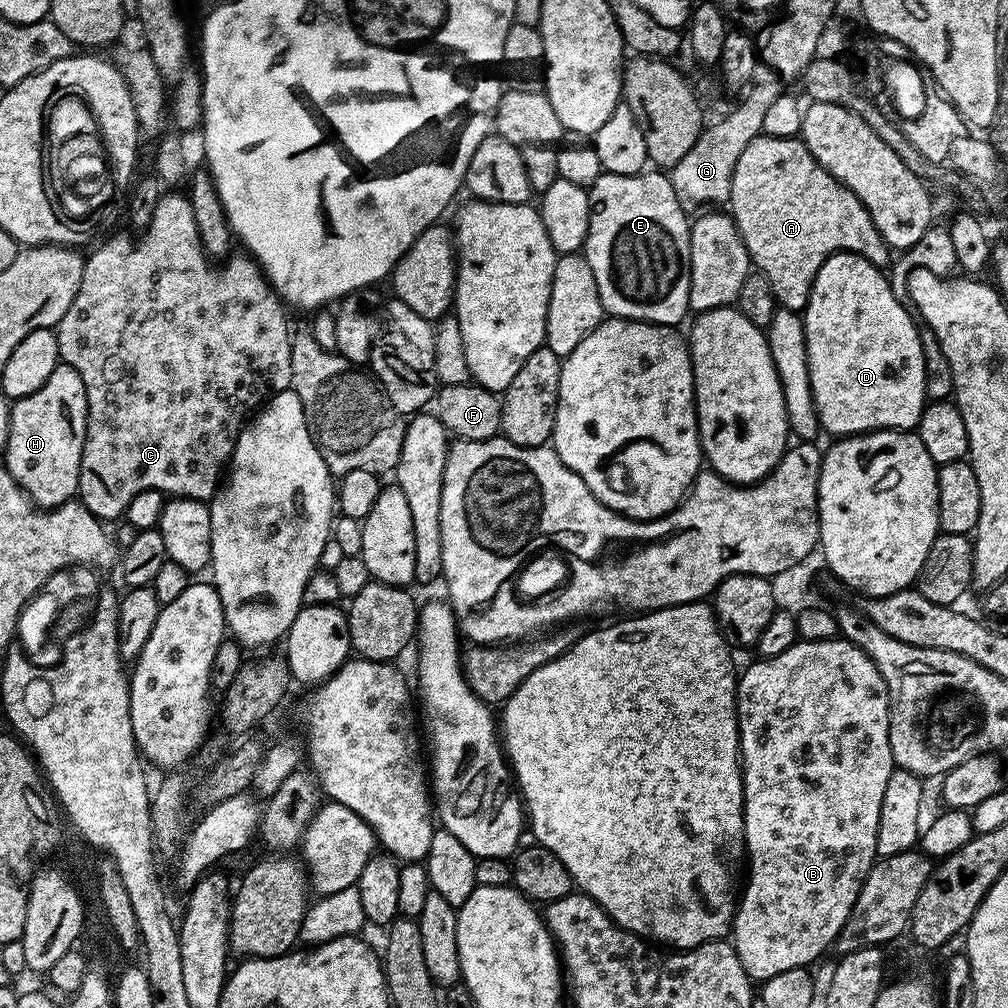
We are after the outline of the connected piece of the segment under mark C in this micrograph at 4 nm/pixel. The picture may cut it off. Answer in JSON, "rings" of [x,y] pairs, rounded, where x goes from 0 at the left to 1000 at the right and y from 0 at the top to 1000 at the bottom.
{"rings":[[[183,192],[160,193],[151,219],[138,234],[136,242],[127,234],[111,234],[100,246],[92,248],[91,255],[88,253],[83,260],[81,284],[77,284],[77,292],[73,292],[69,308],[65,308],[54,326],[61,358],[77,367],[81,383],[85,383],[87,422],[75,486],[78,498],[100,518],[118,517],[126,509],[129,498],[134,492],[141,490],[141,486],[157,486],[167,494],[209,497],[219,483],[220,473],[230,455],[230,447],[234,445],[234,437],[238,434],[238,426],[242,424],[248,411],[253,410],[271,391],[285,389],[290,384],[287,311],[282,299],[271,288],[270,281],[264,277],[257,262],[249,254],[230,252],[217,264],[211,264],[202,251],[202,245],[196,236],[196,224],[192,224],[192,208]]]}

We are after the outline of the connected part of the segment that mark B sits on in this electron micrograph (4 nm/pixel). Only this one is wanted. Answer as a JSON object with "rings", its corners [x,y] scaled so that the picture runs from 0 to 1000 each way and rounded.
{"rings":[[[836,633],[827,635],[794,635],[788,641],[784,641],[784,645],[776,645],[776,649],[750,653],[750,656],[748,656],[739,667],[735,666],[733,668],[730,681],[730,719],[732,720],[732,728],[734,729],[734,760],[738,767],[738,840],[740,842],[740,857],[742,853],[742,878],[739,879],[738,885],[736,881],[736,884],[733,886],[730,903],[726,906],[724,935],[732,946],[732,954],[736,954],[736,958],[740,962],[743,972],[747,974],[757,974],[768,970],[768,966],[777,966],[780,962],[806,958],[806,955],[808,955],[820,940],[824,941],[826,938],[828,938],[831,927],[839,915],[839,911],[843,911],[843,903],[851,891],[853,880],[856,879],[862,863],[870,852],[869,832],[871,831],[871,815],[873,814],[873,805],[875,804],[875,788],[879,788],[879,776],[883,776],[883,768],[887,764],[885,745],[883,744],[883,728],[881,727],[882,716],[883,704],[881,703],[881,686],[879,685],[879,677],[875,673],[875,669],[871,669],[871,661],[867,661],[867,657],[855,644],[851,641],[847,641],[842,635]]]}

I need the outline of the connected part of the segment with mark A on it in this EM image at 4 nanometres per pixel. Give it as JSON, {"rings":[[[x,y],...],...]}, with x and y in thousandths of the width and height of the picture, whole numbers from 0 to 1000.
{"rings":[[[757,133],[748,136],[744,141],[744,145],[740,145],[740,149],[736,149],[736,153],[728,165],[726,184],[724,185],[724,192],[722,193],[722,202],[724,203],[726,219],[730,221],[732,232],[736,236],[736,240],[742,249],[745,265],[749,267],[749,269],[755,270],[760,276],[760,280],[764,280],[764,288],[768,288],[771,303],[776,306],[783,306],[785,310],[797,311],[798,305],[802,303],[802,293],[806,287],[806,281],[812,272],[812,268],[815,264],[815,260],[819,260],[819,256],[823,256],[828,250],[846,250],[870,264],[877,264],[877,261],[881,258],[881,253],[883,253],[881,241],[877,239],[875,232],[871,232],[871,224],[867,224],[867,220],[863,216],[859,204],[855,204],[855,200],[852,196],[848,194],[839,184],[835,181],[831,181],[831,177],[824,175],[824,173],[810,160],[808,153],[804,153],[804,149],[799,145],[797,139],[793,137],[781,139],[780,137],[768,137],[767,135],[759,135]]]}

